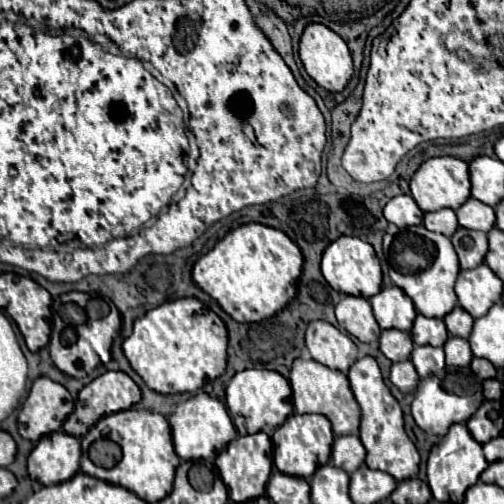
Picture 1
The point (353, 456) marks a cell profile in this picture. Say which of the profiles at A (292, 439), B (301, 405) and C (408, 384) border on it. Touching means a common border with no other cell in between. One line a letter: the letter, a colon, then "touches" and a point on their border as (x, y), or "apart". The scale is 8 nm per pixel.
A: touches (330, 450)
B: touches (346, 434)
C: apart

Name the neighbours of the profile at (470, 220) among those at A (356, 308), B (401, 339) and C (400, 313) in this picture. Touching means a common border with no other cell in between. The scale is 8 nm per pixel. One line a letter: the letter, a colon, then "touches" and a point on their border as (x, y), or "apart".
A: apart
B: apart
C: apart

